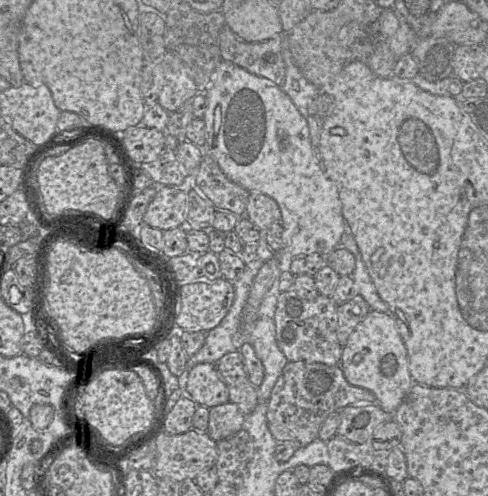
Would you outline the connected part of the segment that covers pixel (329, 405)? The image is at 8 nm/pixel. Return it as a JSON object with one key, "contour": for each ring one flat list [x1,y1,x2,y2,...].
{"contour":[[289,361,278,377,267,402,267,425,277,442,293,442,297,447,305,447,318,438,320,427,330,414,351,405,379,404,368,390,350,385,339,365]]}

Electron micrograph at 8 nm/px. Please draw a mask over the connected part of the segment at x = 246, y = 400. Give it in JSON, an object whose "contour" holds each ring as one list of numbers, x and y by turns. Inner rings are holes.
{"contour":[[240,351,225,354,215,364,228,393,229,402,234,403,246,417,257,407,257,388,247,376,244,359]]}

